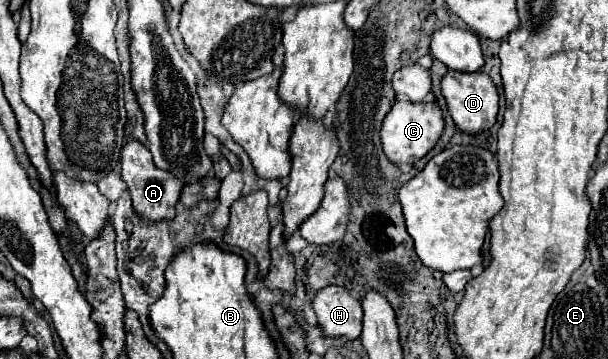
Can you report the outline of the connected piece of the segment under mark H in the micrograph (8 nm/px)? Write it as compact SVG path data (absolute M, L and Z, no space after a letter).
M325 287L313 297L313 311L327 337L357 339L361 335L363 309L343 287Z

